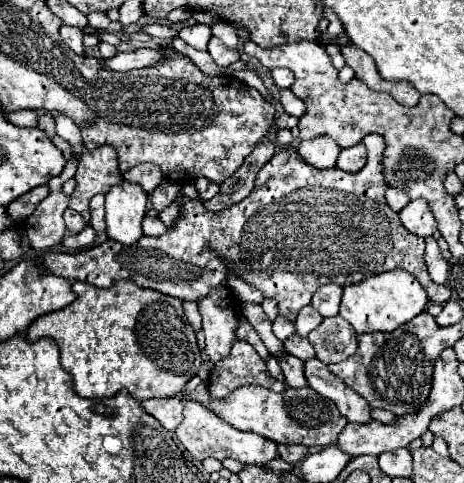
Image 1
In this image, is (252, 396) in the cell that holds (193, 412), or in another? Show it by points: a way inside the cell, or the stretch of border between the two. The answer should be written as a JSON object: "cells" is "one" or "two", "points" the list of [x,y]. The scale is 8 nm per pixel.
{"cells":"two","points":[[183,400],[200,402],[218,415],[218,417],[221,417],[226,423],[229,423],[229,426],[235,427],[240,431],[257,433],[277,444]]}

